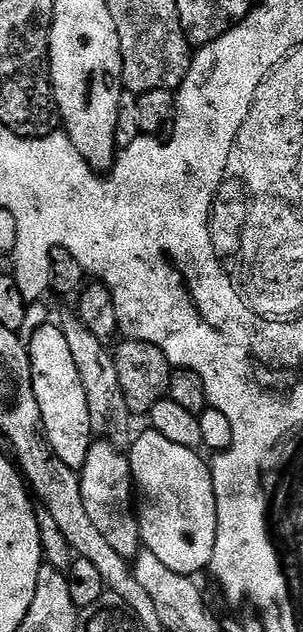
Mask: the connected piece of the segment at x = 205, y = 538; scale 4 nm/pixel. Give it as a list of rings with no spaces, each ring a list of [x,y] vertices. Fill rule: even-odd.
[[[145,429],[135,439],[136,436],[131,440],[132,451],[129,450],[127,456],[132,466],[134,491],[138,496],[140,542],[143,550],[154,553],[154,557],[158,557],[162,565],[174,569],[174,573],[199,576],[199,571],[211,564],[216,544],[216,498],[209,464],[200,456],[199,450],[191,451],[186,449],[186,445],[177,445],[157,431]]]

